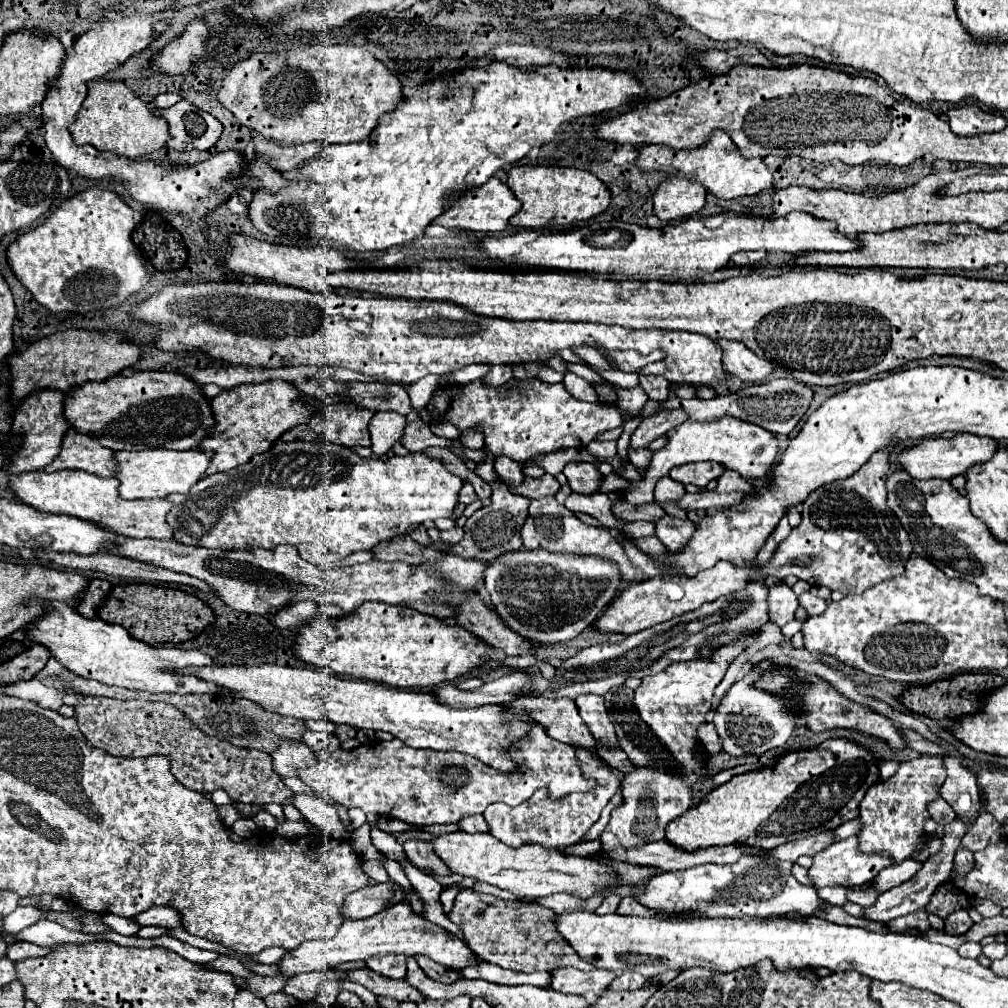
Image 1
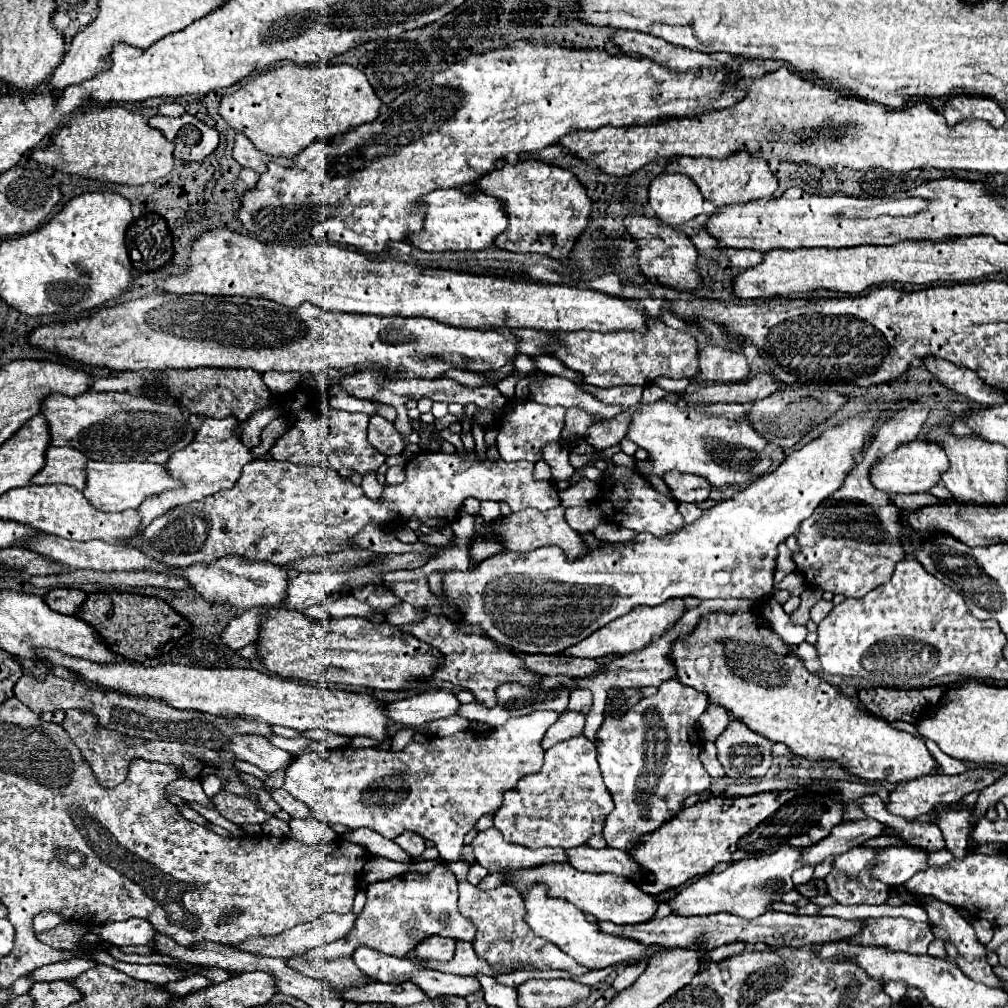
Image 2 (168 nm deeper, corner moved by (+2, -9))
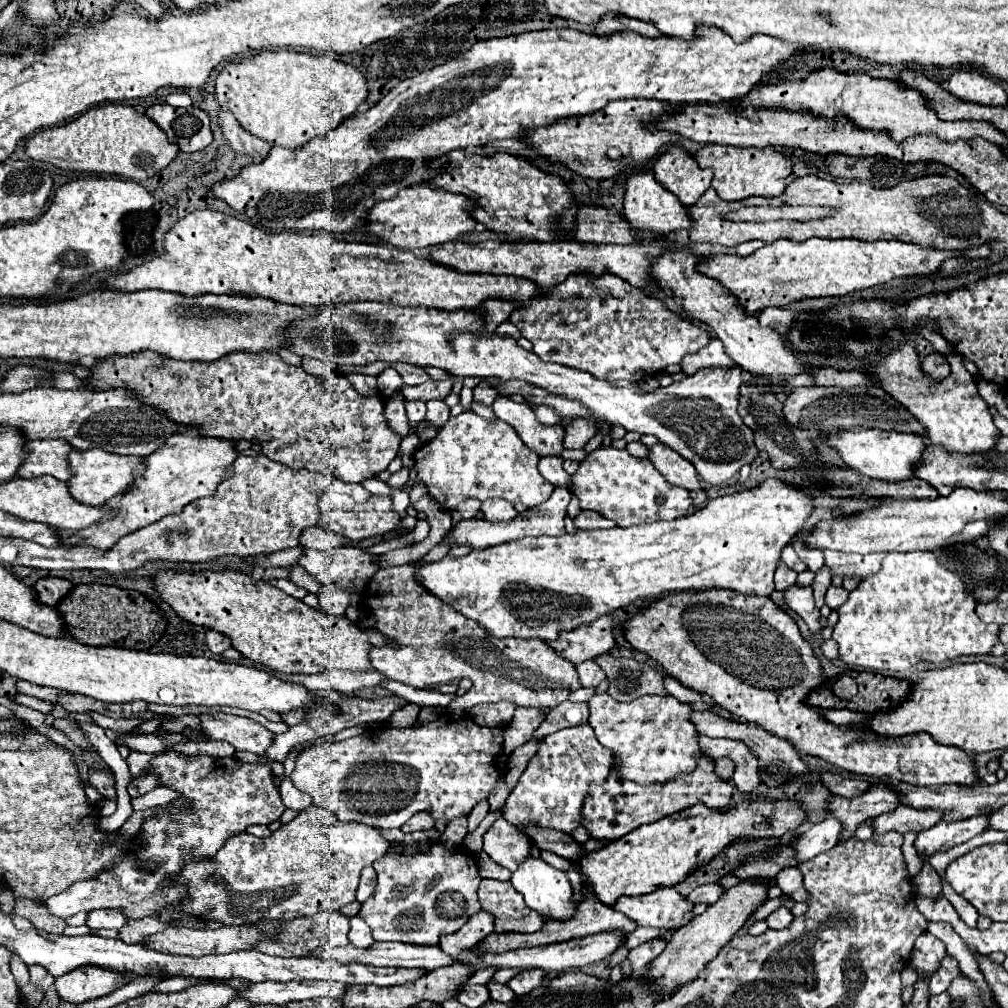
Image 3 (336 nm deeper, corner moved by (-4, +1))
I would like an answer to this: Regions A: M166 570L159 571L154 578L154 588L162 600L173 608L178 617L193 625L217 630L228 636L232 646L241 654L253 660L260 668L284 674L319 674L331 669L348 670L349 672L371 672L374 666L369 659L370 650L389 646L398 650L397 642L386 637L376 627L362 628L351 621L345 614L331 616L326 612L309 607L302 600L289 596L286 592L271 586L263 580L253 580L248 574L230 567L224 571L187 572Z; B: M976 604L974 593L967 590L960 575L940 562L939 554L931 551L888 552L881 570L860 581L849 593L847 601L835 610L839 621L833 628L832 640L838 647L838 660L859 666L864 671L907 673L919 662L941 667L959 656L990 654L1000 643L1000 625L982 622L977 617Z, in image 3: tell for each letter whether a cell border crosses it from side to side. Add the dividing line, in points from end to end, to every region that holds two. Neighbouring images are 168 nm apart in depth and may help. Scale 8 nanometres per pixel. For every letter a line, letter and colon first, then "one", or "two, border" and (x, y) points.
A: one
B: one

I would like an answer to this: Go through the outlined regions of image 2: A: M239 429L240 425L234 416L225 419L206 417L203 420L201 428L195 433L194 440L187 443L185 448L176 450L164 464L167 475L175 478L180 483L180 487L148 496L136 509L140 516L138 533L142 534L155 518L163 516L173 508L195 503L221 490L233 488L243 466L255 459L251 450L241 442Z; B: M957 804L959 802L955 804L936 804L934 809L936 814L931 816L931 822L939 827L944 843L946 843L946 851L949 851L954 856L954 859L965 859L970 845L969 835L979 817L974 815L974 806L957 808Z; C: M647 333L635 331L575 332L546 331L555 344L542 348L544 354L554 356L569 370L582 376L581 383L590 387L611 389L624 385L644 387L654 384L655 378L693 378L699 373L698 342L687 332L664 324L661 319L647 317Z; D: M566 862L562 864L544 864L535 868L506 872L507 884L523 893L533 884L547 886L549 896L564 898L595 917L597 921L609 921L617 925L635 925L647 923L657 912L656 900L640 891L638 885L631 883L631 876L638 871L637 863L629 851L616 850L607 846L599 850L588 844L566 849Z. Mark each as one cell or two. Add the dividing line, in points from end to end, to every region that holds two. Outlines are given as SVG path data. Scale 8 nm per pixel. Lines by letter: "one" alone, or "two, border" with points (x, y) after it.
A: one
B: one
C: one
D: two, border (566, 863), (579, 871), (593, 873), (608, 872), (629, 879)

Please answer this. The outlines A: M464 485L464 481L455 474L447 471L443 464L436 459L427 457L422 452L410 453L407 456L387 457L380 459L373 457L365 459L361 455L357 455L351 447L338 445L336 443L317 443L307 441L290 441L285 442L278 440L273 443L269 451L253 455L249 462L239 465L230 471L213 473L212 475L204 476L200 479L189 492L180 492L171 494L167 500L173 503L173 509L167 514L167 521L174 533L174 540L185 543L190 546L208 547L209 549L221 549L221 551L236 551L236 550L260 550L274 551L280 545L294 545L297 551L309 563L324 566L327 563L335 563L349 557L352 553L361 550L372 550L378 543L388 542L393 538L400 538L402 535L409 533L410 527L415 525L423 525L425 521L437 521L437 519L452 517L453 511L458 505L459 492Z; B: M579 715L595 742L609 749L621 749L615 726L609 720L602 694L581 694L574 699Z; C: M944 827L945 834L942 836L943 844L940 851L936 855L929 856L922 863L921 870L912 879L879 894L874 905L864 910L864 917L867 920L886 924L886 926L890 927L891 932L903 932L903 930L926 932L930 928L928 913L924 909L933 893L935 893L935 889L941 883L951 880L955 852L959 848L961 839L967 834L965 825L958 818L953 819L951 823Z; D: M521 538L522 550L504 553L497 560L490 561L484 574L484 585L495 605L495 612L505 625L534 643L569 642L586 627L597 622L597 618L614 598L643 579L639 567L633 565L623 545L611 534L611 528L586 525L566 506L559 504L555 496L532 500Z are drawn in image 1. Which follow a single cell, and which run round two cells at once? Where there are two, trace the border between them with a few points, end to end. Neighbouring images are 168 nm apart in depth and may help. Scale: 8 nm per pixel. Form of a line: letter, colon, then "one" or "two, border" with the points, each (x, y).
A: one
B: one
C: two, border (923, 910), (920, 909), (896, 916), (885, 923)
D: two, border (522, 548), (605, 558), (618, 572), (614, 597)

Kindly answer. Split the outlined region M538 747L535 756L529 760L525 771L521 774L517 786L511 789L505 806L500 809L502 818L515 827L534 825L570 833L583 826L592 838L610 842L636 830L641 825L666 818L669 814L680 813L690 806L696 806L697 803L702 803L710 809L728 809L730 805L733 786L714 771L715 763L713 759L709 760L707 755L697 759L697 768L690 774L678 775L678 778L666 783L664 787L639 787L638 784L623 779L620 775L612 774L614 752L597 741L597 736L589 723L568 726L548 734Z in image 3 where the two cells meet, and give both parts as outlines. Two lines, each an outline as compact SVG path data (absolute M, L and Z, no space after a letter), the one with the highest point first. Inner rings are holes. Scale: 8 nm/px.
M589 723L568 726L558 732L548 734L538 747L535 756L529 760L525 771L521 774L517 786L511 789L505 806L500 809L502 818L515 827L534 825L566 833L573 832L582 826L582 807L586 794L593 787L603 786L612 773L612 765L615 761L614 752L597 741L597 736Z
M707 755L697 759L697 768L690 774L678 775L678 778L666 783L664 787L639 787L638 784L620 775L610 773L605 784L593 787L586 794L582 807L581 825L588 830L592 838L607 841L621 838L641 825L649 824L666 818L669 814L680 813L696 806L697 803L710 809L728 809L733 792L733 786L721 779L714 771L715 763Z

